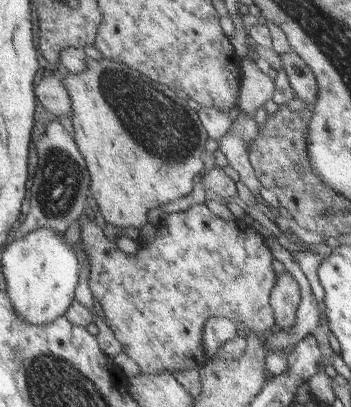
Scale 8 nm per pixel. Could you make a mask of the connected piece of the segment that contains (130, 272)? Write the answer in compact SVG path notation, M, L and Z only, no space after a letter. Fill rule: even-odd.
M191 205L184 212L171 213L166 215L165 218L157 225L157 230L154 237L148 241L138 240L141 246L139 247L138 254L129 254L125 252L116 239L111 240L105 230L100 228L89 218L83 218L81 220L81 240L77 245L82 259L87 258L90 264L89 274L89 288L92 292L95 306L97 311L102 313L107 320L108 325L113 329L116 334L117 340L124 346L124 352L127 354L140 368L142 373L146 375L162 375L162 372L177 372L180 370L187 370L189 368L196 368L199 370L205 363L208 362L205 359L206 352L202 343L203 335L205 335L206 324L210 318L213 317L227 317L234 320L240 326L247 326L257 336L268 336L274 331L277 325L277 319L275 311L271 304L271 295L273 287L276 285L278 275L273 270L273 260L276 258L273 256L271 249L265 242L265 239L253 227L241 222L239 219L232 221L223 220L219 216L215 216L207 206L203 205Z

